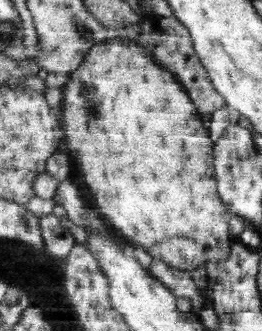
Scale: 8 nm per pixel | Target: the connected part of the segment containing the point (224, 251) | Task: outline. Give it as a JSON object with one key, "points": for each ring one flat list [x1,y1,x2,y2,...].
{"points":[[111,39,101,46,93,47,82,64,82,69,68,76,63,86,63,104,60,115,64,135,63,148,72,157,73,163,77,163,80,167,87,190,92,193,96,201,97,214,104,220,111,232,126,241,129,246,135,248,140,245,146,253,152,253,155,257,153,261,160,261,168,267,184,272,196,271,200,267,207,269,208,264,215,266,230,259,236,239,230,234,231,216,222,204,217,190,214,165,216,151,212,149,212,147,215,148,215,143,208,135,208,128,204,129,204,121,197,113,190,97,166,71,159,69,154,62,150,61,146,50,142,50,134,42,117,39]]}

